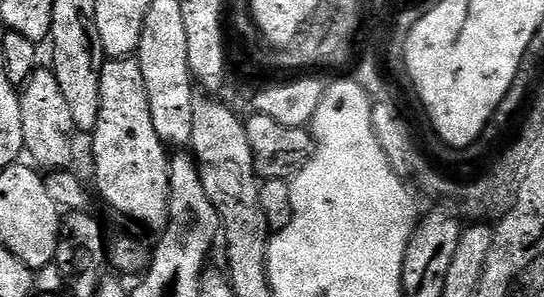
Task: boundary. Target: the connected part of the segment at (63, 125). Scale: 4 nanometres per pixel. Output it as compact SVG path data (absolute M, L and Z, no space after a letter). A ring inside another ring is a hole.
M36 68L27 80L27 84L22 86L19 102L21 103L21 123L25 130L23 148L26 156L28 158L31 156L30 160L36 166L47 171L70 166L71 156L75 153L77 114L72 109L69 99L65 99L65 91L61 89L61 83L57 79L54 68Z

